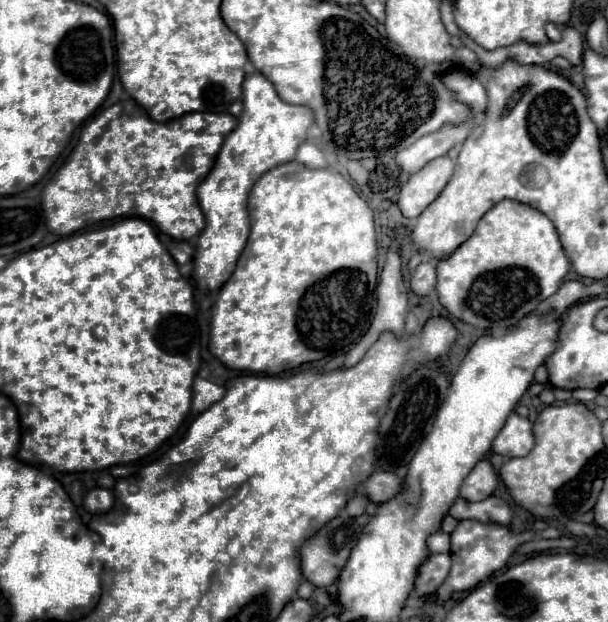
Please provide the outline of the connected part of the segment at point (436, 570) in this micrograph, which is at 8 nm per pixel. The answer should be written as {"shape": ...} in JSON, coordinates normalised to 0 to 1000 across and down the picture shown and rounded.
{"shape":[[[706,889],[706,895],[689,908],[679,953],[689,960],[715,953],[738,924],[738,915],[742,915],[742,895],[735,889]]]}

